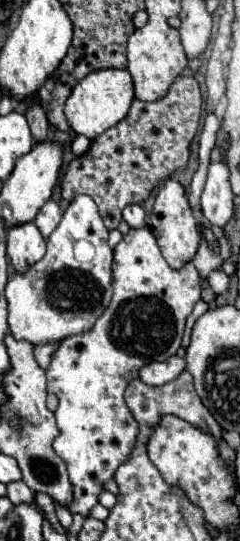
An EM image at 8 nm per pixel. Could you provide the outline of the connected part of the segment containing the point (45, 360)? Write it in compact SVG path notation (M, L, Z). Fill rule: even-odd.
M60 341L46 343L46 345L34 345L34 357L42 369L48 369L50 357L54 357L54 349L58 349L58 345L60 345Z

